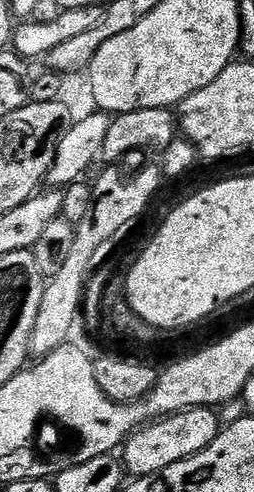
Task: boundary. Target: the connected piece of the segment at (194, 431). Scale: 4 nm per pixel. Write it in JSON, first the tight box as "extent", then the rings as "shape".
{"extent":[124,407,224,476],"shape":[[[189,407],[186,411],[178,411],[155,419],[135,430],[124,444],[124,467],[131,476],[155,475],[168,465],[176,465],[176,461],[184,461],[212,445],[224,424],[219,412],[212,407]]]}

